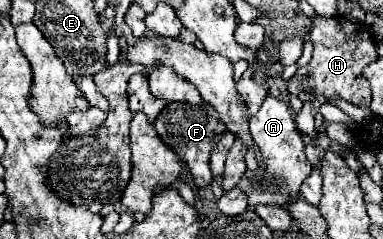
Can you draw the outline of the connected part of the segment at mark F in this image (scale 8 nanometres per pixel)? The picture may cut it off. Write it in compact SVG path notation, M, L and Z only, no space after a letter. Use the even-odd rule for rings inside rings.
M168 102L166 108L160 112L160 116L154 122L156 132L160 134L162 142L180 156L184 162L186 170L190 172L194 186L206 188L212 182L212 170L210 170L210 154L220 142L220 138L226 132L226 124L220 120L218 112L210 108L210 104L202 106L192 106L192 104L178 104L178 102Z

